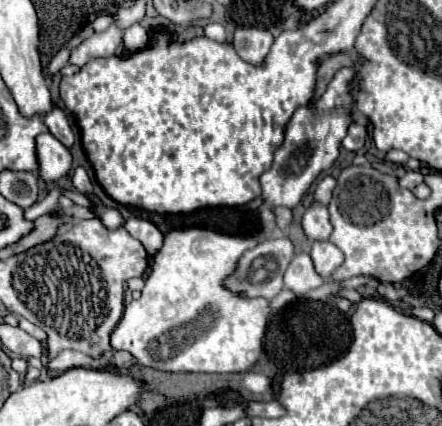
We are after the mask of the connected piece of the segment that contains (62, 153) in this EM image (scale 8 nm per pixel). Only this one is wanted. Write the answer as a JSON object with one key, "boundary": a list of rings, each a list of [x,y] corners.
{"boundary":[[[48,132],[36,138],[36,156],[38,156],[38,176],[48,184],[58,182],[62,176],[68,174],[72,166],[70,150]]]}

